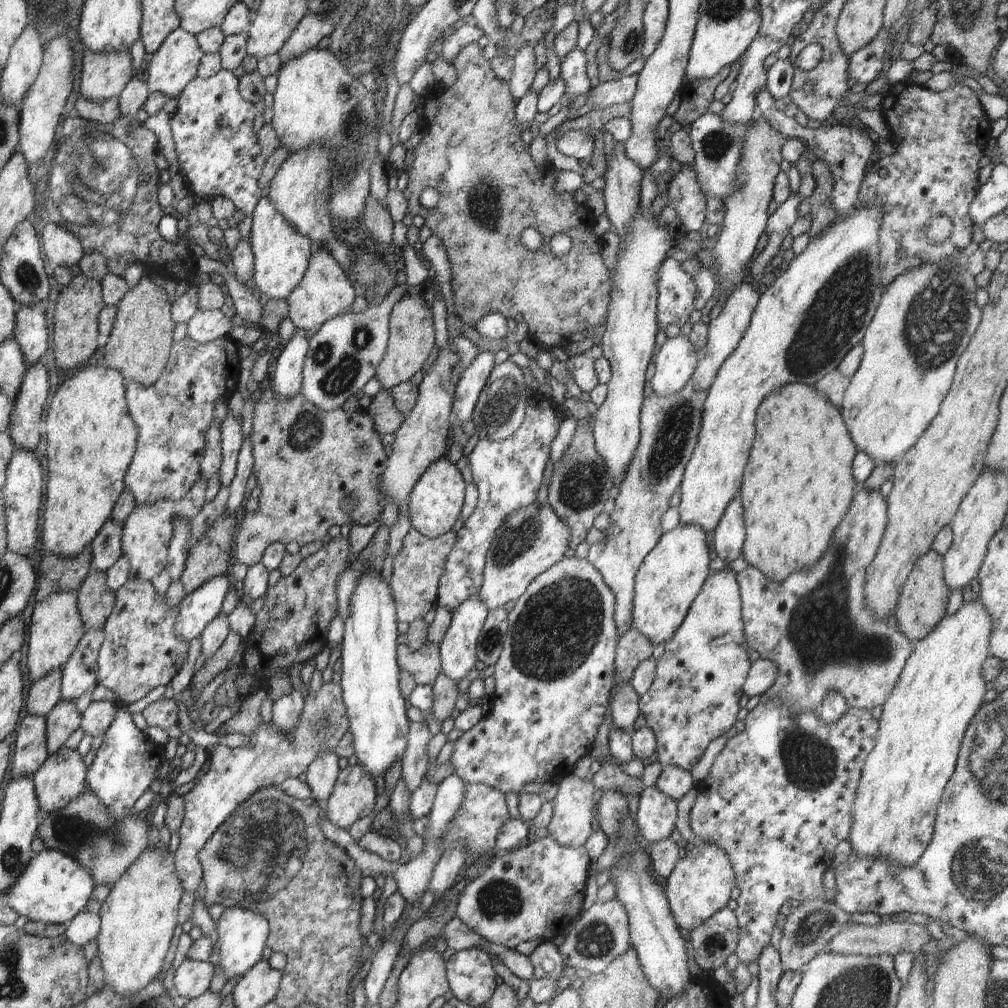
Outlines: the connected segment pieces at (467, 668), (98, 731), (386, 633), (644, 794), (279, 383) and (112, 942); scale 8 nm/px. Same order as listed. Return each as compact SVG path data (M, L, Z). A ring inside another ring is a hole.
M478 595L470 596L470 600L464 600L464 604L460 604L460 608L456 608L451 613L451 624L439 646L439 654L441 660L441 672L444 672L452 682L458 684L462 679L466 678L468 673L474 668L480 668L480 662L477 658L477 646L480 632L484 627L486 618L489 614L488 608Z
M92 701L90 706L81 714L80 728L83 730L84 735L90 735L93 738L104 736L110 728L110 724L116 718L116 712L118 712L117 703Z
M361 570L356 590L350 598L350 614L344 620L344 636L340 657L342 658L341 688L343 702L347 709L349 731L353 736L353 748L358 764L362 764L373 779L385 775L388 768L396 764L396 760L404 758L404 750L408 746L410 722L407 717L409 706L400 693L399 677L401 669L397 662L398 630L394 600L389 585L384 582L381 574L372 570Z
M643 787L639 794L637 828L650 844L670 838L675 829L677 802L658 788Z
M301 329L294 332L294 336L284 345L276 360L274 376L268 379L272 392L276 392L280 398L292 398L301 393L304 360L309 348L306 334Z
M149 846L124 876L112 886L100 908L101 930L97 938L99 957L108 988L120 996L132 996L158 977L175 928L178 904L183 896L173 856Z

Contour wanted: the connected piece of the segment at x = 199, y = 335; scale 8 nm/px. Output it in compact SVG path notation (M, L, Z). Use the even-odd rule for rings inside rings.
M199 309L187 324L187 336L198 344L208 344L222 336L230 336L238 323L224 316L221 310Z

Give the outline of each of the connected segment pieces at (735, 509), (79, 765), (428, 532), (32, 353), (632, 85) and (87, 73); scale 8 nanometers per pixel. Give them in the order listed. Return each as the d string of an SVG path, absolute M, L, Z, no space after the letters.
M737 494L727 506L723 517L714 530L712 542L717 556L728 563L743 556L743 544L745 541L745 522L743 506Z
M62 747L48 756L40 770L31 777L40 810L50 814L84 794L86 766L77 750Z
M446 456L440 458L436 464L430 464L410 492L408 518L412 524L411 528L430 539L450 532L464 506L465 489L462 474Z
M46 303L20 306L15 316L14 340L22 348L24 360L29 366L36 364L48 350L48 324L46 324Z
M623 77L610 82L599 82L588 93L589 101L587 108L601 110L615 104L631 104L637 88L637 78Z
M84 50L80 97L92 102L119 98L133 78L130 52L92 52Z

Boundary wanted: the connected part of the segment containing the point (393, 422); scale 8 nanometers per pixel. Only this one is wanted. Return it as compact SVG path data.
M384 389L374 396L372 404L366 412L374 422L376 434L381 438L386 434L396 433L405 418L396 410L389 390Z

